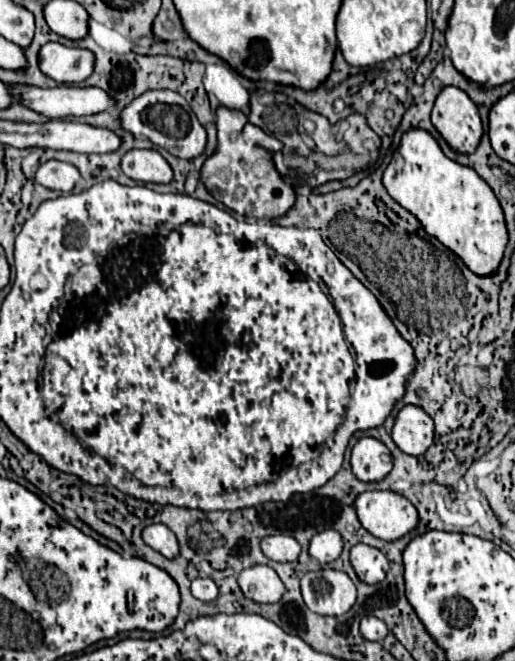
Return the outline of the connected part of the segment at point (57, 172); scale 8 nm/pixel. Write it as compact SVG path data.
M46 161L44 165L40 165L38 173L36 173L36 181L52 191L72 191L78 181L80 181L80 171L70 165L70 163L62 163L62 161Z

